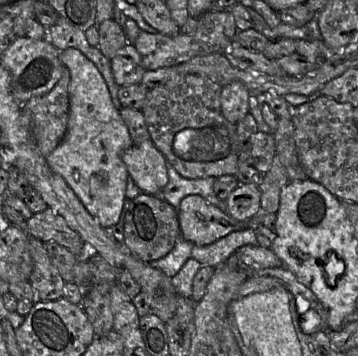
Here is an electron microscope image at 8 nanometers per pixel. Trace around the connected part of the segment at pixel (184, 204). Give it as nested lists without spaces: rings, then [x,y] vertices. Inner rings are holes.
[[[199,195],[184,197],[176,210],[180,235],[195,246],[214,243],[234,231],[255,230],[262,226],[262,214],[256,214],[247,221],[238,221]]]

